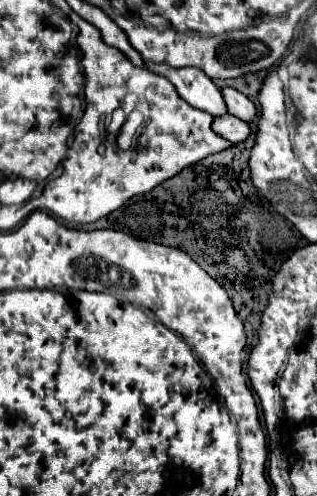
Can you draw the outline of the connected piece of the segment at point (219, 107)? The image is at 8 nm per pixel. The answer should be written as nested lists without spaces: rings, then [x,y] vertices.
[[[144,62],[144,66],[164,78],[168,78],[176,92],[190,104],[212,116],[226,114],[226,104],[222,100],[220,88],[200,70],[200,68],[172,68],[168,64]]]

